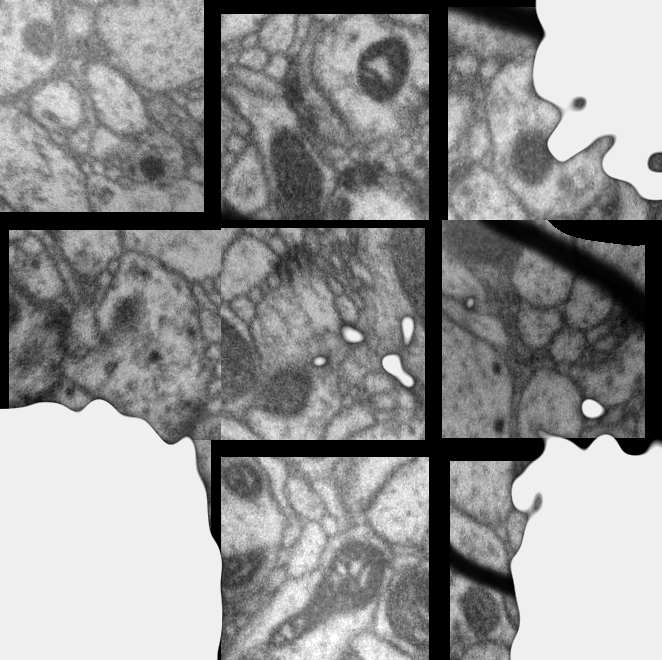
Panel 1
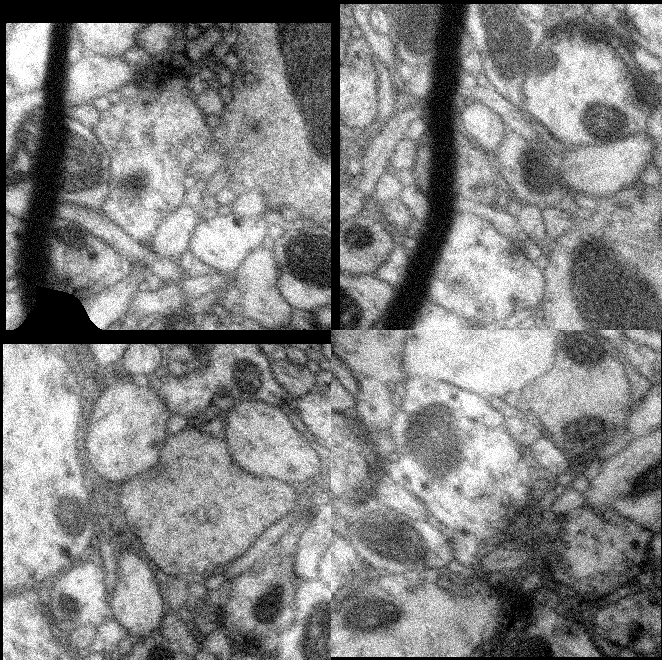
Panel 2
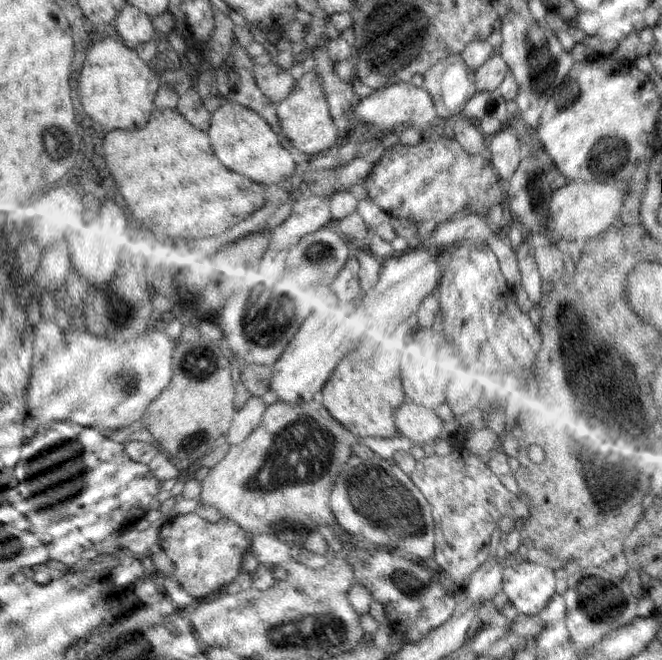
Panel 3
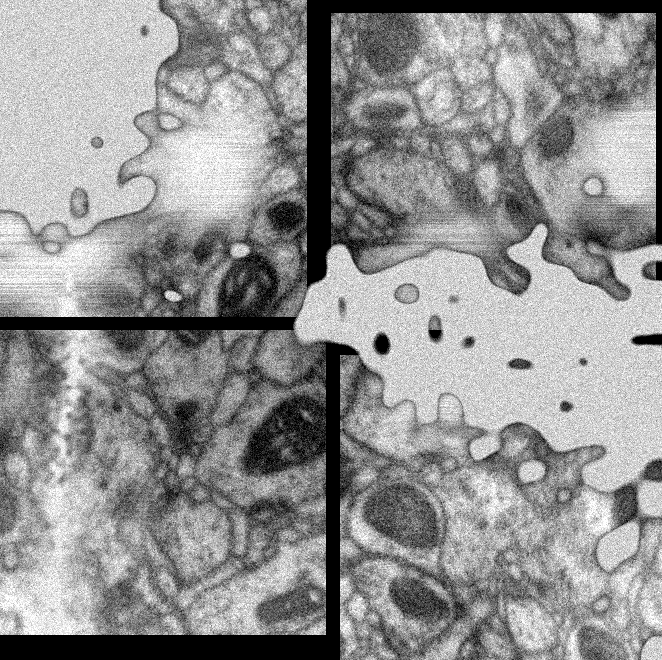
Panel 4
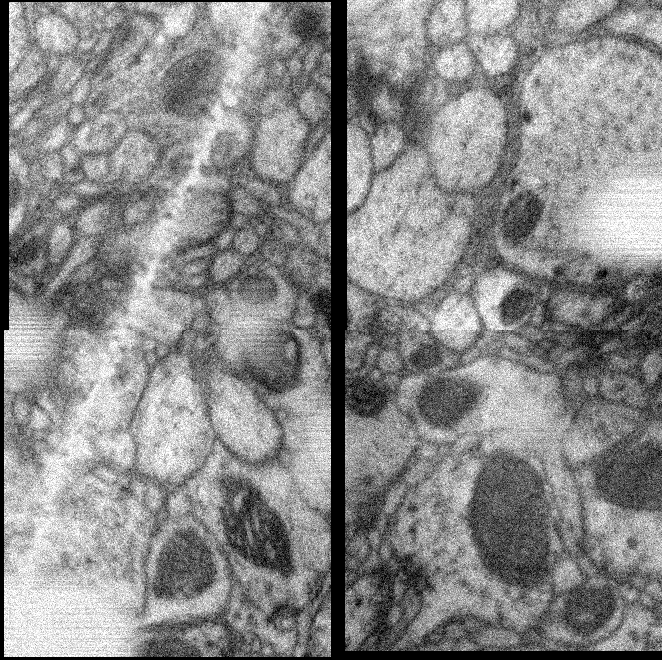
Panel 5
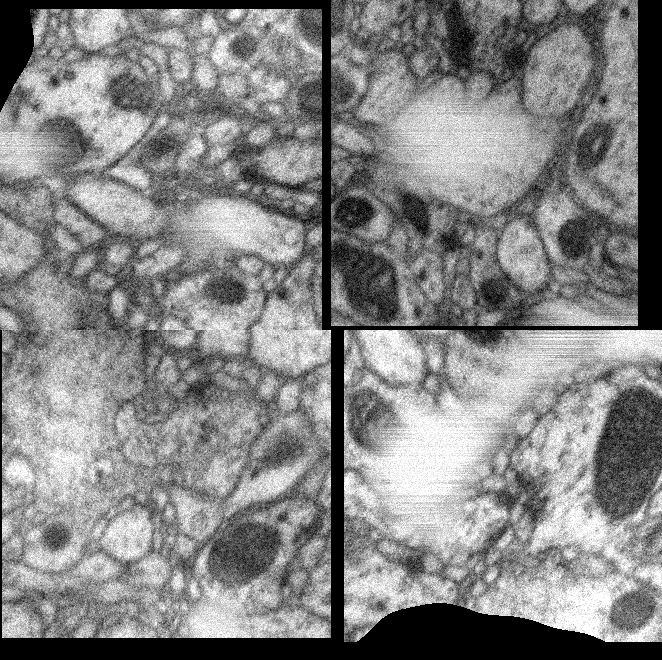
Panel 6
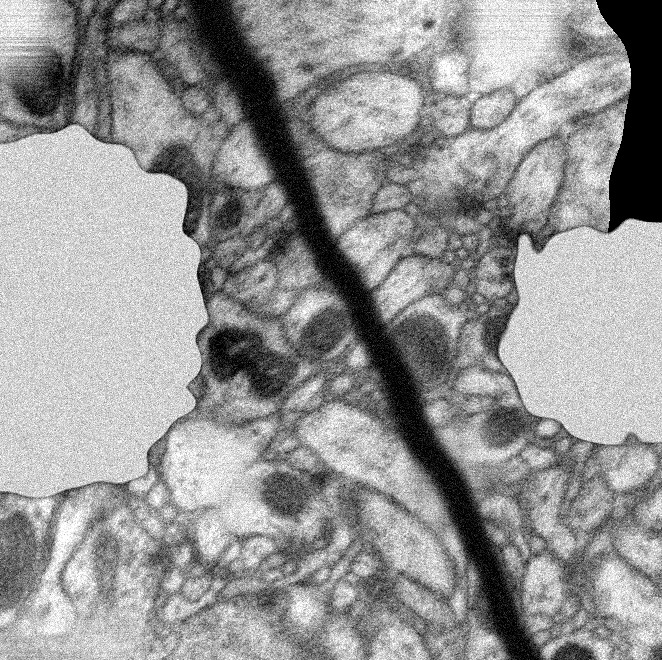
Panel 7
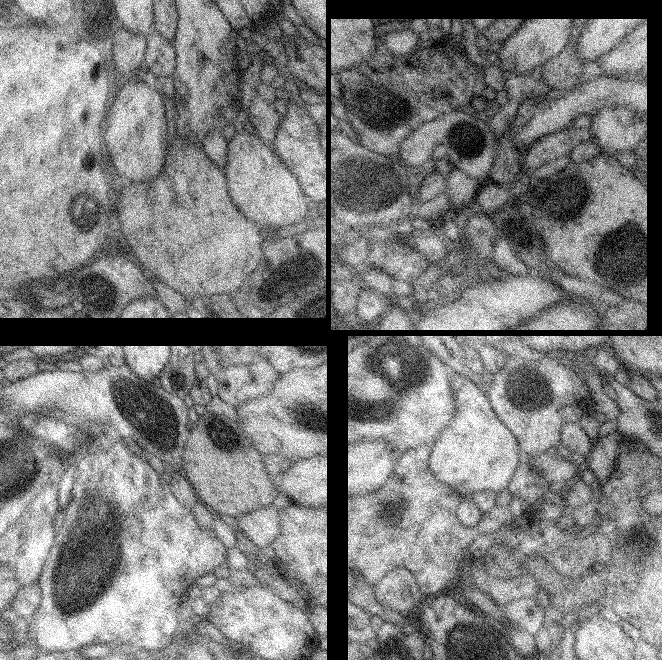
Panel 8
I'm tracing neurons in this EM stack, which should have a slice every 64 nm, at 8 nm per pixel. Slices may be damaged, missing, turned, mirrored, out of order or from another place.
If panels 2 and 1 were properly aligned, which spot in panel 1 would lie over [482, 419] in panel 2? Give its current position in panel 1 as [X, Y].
[179, 307]

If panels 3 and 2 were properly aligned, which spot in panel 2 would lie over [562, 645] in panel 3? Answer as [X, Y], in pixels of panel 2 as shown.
[269, 298]

